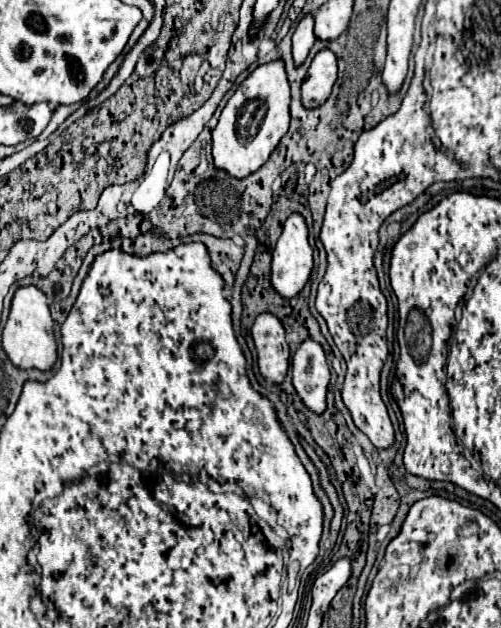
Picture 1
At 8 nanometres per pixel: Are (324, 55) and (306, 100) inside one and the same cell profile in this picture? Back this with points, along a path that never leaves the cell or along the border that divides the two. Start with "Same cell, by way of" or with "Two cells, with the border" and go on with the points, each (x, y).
Same cell, by way of (318, 78)

